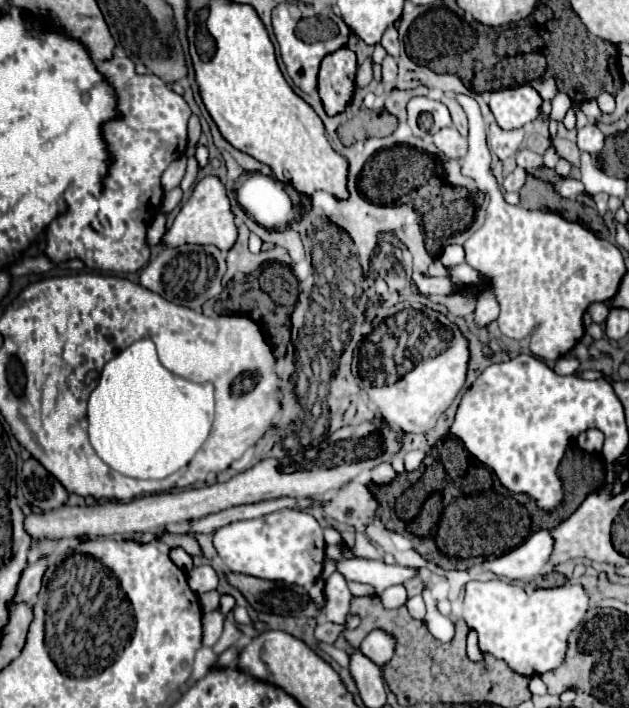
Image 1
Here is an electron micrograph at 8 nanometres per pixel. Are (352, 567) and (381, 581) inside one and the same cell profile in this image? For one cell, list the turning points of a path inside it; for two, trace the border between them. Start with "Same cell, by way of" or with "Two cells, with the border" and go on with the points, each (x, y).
Same cell, by way of (368, 569)

